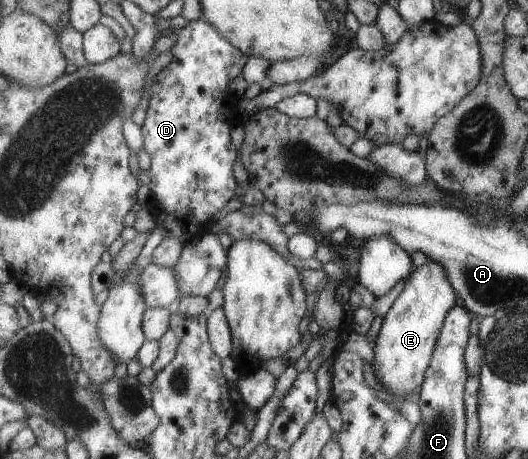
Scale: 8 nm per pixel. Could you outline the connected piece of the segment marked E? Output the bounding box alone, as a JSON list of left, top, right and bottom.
[374,257,460,397]

